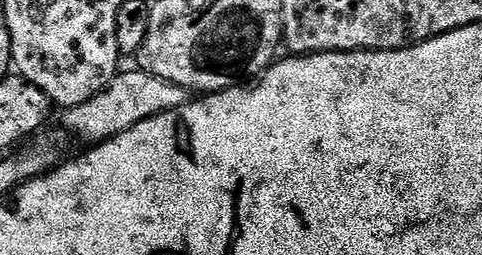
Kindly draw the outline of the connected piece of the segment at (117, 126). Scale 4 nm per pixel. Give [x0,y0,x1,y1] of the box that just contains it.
[62,70,189,146]

